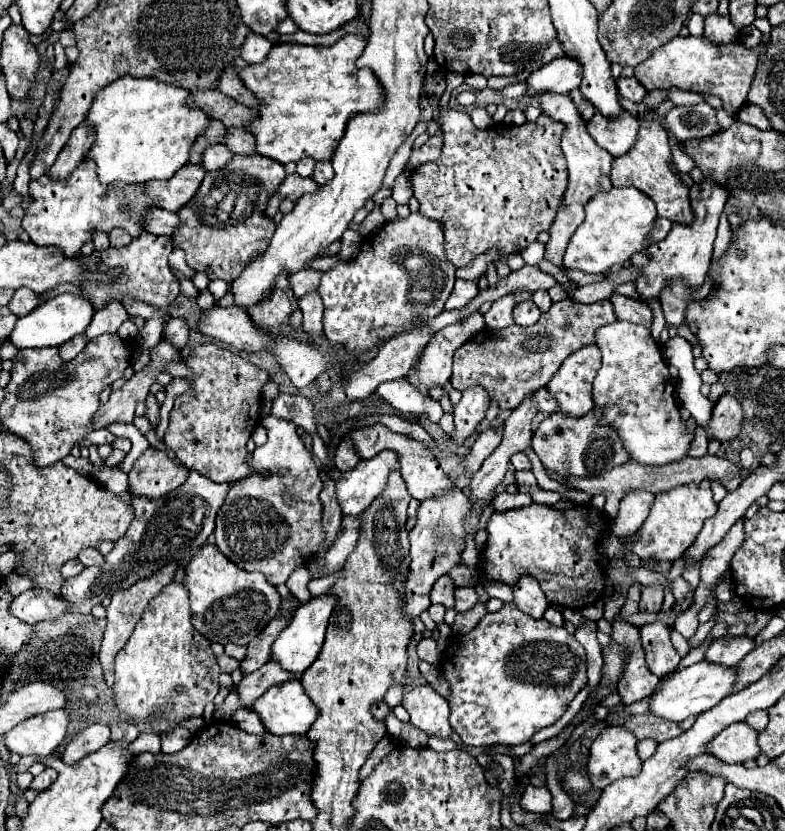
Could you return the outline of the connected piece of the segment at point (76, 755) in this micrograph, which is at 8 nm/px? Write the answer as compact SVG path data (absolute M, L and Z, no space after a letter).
M91 724L81 734L77 734L73 738L73 742L67 744L67 750L65 750L65 754L63 754L61 760L65 764L75 764L75 762L81 760L81 756L99 750L109 740L111 740L109 726L105 726L105 724Z

